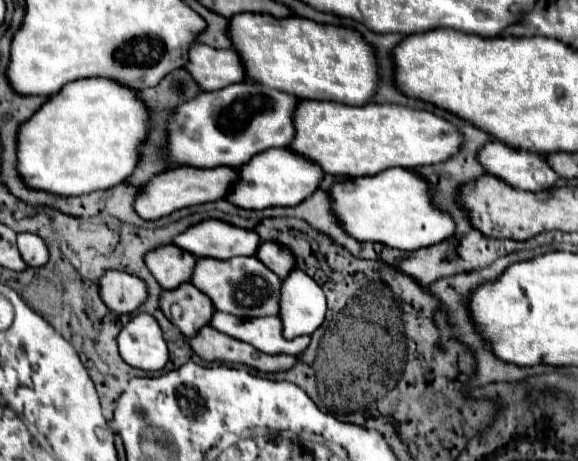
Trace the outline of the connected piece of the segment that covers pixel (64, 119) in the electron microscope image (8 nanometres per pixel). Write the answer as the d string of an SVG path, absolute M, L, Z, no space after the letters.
M89 78L89 80L75 80L65 84L65 88L61 88L61 92L49 96L45 100L45 104L37 110L35 116L29 118L29 122L25 126L21 126L17 130L17 174L21 176L21 180L31 188L31 190L43 190L43 192L51 192L57 196L81 196L81 194L89 194L95 190L107 190L111 186L117 186L121 182L125 182L129 178L129 174L135 170L139 154L137 148L139 144L145 140L147 134L147 106L137 98L137 92L113 82L113 80L103 80L103 78Z

